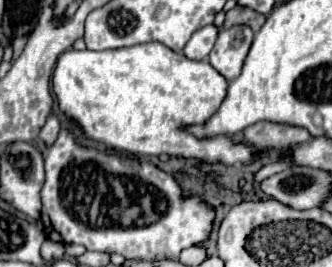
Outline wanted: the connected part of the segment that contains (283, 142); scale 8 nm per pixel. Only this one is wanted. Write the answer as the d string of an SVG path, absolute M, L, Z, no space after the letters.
M256 122L244 130L246 142L258 148L290 148L300 142L308 142L312 136L306 128L274 122Z

